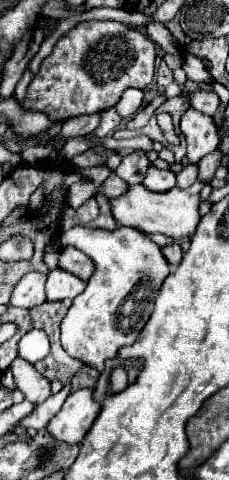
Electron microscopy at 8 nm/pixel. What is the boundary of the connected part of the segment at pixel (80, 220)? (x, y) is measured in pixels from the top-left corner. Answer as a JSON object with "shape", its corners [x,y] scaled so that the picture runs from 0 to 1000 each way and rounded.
{"shape":[[[397,410],[341,435],[332,435],[332,467],[376,467],[415,458],[437,448],[437,435],[415,410]]]}

